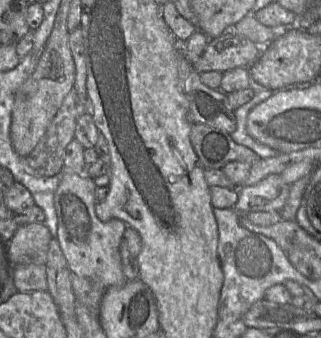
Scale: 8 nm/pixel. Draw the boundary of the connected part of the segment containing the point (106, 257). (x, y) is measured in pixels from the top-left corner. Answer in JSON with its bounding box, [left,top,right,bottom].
[54,171,126,288]

